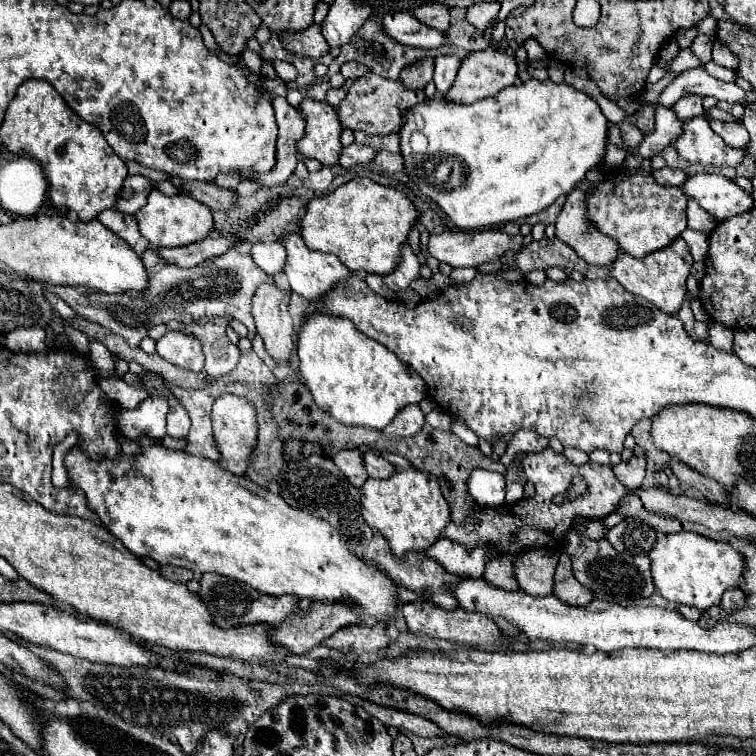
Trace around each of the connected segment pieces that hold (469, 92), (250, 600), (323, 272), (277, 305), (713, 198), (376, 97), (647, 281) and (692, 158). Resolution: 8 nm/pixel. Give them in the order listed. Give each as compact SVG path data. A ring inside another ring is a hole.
M485 48L481 52L471 52L467 58L463 58L461 68L459 68L457 78L455 78L455 84L443 96L443 100L469 104L473 100L481 100L481 98L499 94L503 88L511 86L515 82L515 78L517 78L517 62L511 56L507 56L499 50L493 50L493 48Z
M203 574L199 578L199 582L201 582L199 594L201 594L203 602L207 604L215 624L219 624L219 628L233 628L233 626L261 624L261 622L269 624L269 626L281 624L287 616L291 616L297 600L299 600L297 596L267 596L243 582L237 582L237 580L219 576L219 574Z
M285 234L281 244L287 248L287 264L285 264L285 278L291 286L293 292L305 296L311 302L321 302L331 290L335 290L337 286L347 284L347 280L353 276L351 270L333 254L321 254L315 250L309 250L301 238L301 234Z
M259 286L253 298L253 318L257 334L263 338L267 354L279 364L291 364L295 350L295 326L289 316L289 292L277 286Z
M695 174L683 184L685 196L713 214L719 222L753 208L753 198L735 182L719 174Z
M365 74L353 82L343 104L337 110L337 116L343 128L361 130L369 136L373 134L385 136L385 134L399 132L399 128L403 126L403 112L411 110L411 106L417 106L423 100L425 100L423 90L409 90L399 80L385 80L377 74Z
M677 238L661 252L653 252L643 260L637 260L629 254L619 254L611 266L611 276L631 294L643 296L645 300L653 302L657 308L661 308L667 314L675 314L687 296L685 282L691 272L691 266L693 266L693 258L689 254L689 248L683 238Z
M699 116L691 118L685 122L683 136L675 142L677 154L691 162L691 164L701 164L701 166L739 166L749 148L731 148L725 146L723 140L709 128L709 122Z

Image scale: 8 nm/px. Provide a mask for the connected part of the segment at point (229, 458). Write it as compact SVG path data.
M227 394L227 396L217 398L217 402L213 404L211 420L213 420L213 434L219 444L219 452L223 454L221 466L233 474L245 474L247 456L251 454L251 450L257 442L257 418L255 418L253 406L243 398Z

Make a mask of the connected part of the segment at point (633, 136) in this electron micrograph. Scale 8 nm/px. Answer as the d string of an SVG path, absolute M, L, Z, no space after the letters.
M621 122L619 128L621 128L623 142L625 142L629 148L633 148L633 144L639 144L639 140L643 140L643 134L641 134L641 130L639 130L635 124L631 124L631 122Z

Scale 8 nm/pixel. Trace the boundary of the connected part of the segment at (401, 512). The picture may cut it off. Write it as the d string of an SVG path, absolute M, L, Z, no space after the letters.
M415 468L397 470L389 480L367 478L361 488L361 504L365 522L379 532L395 556L405 552L427 552L451 522L451 508L445 502L435 476L427 476Z

